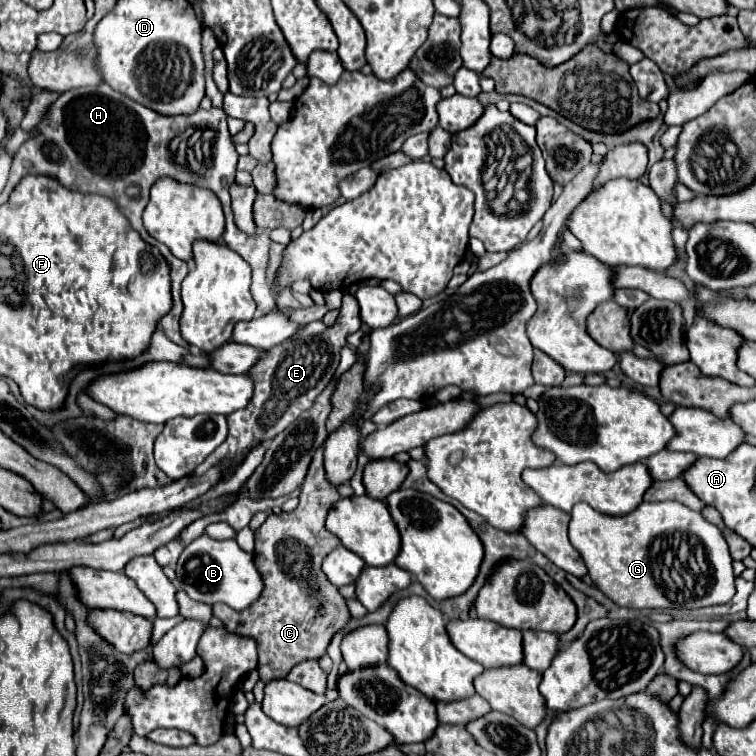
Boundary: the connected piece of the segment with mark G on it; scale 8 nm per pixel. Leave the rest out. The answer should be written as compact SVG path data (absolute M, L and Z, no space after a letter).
M677 501L641 503L635 511L619 517L599 513L585 503L577 503L571 511L569 541L579 551L593 585L621 607L695 609L695 607L727 603L735 595L735 585L733 585L735 575L731 567L731 555L721 531L709 521L705 521L697 511L691 511L689 507Z

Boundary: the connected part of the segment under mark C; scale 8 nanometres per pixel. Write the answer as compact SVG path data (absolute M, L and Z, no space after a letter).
M321 445L313 455L307 477L301 485L299 505L293 511L283 511L279 515L271 513L255 531L253 557L265 583L259 601L241 613L221 603L213 605L213 615L219 617L231 633L247 635L257 641L257 671L265 683L269 683L273 677L285 677L301 661L321 659L333 635L351 619L347 601L321 571L323 557L341 545L341 541L325 529L325 517L337 501L337 489L325 481Z

